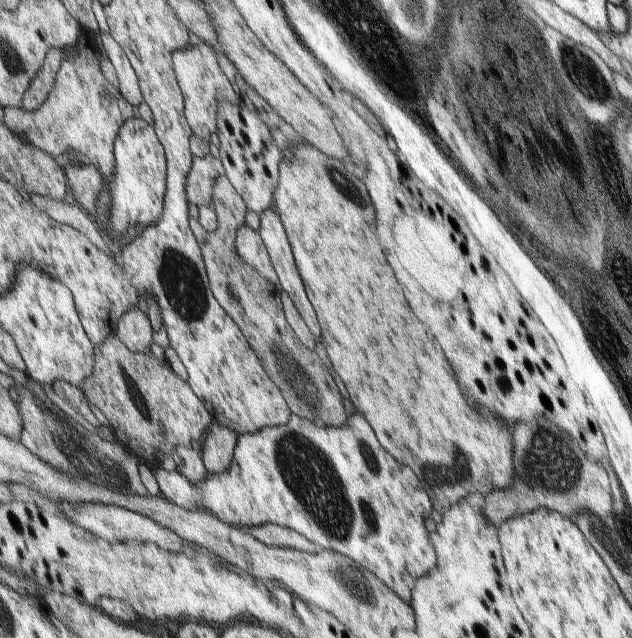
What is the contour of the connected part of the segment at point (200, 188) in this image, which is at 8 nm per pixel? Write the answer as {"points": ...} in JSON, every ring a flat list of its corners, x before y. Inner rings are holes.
{"points":[[210,153,205,157,194,157,194,167,190,170,187,200,196,206,211,206,212,192,217,177,224,176,224,168,219,159]]}

